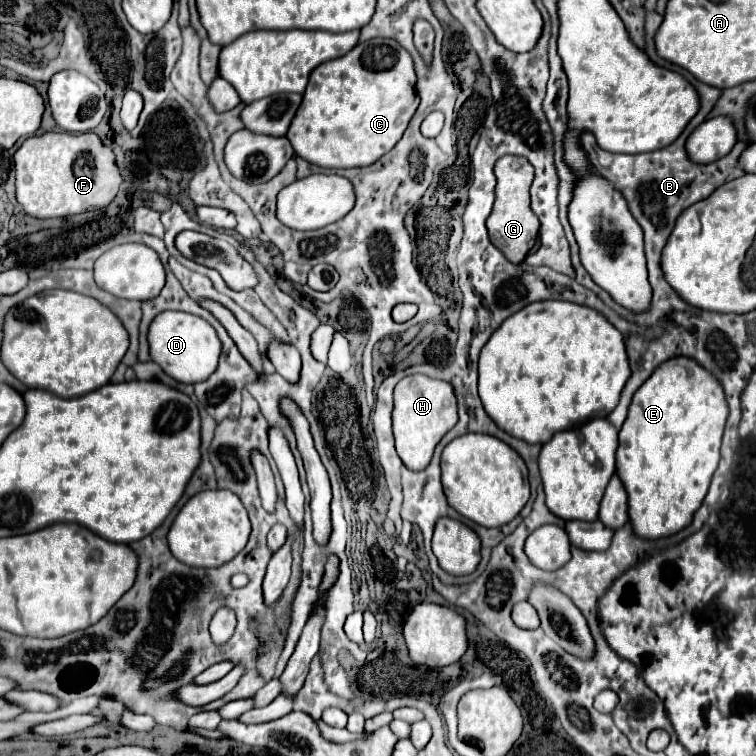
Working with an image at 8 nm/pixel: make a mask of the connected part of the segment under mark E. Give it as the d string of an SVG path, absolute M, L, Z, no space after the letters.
M675 357L675 359L669 359L667 363L661 363L653 375L649 377L649 381L645 381L637 393L633 395L633 401L631 401L631 407L629 407L629 415L619 431L619 449L617 449L617 473L621 475L621 481L625 481L625 489L627 489L627 495L629 495L629 521L633 525L633 531L643 537L643 539L657 539L657 537L665 537L665 535L673 535L681 529L685 529L691 519L693 519L693 513L701 507L703 499L705 499L705 493L709 489L709 483L711 483L711 477L717 469L717 463L719 463L719 447L721 447L721 437L723 437L723 429L725 429L725 421L727 421L727 401L725 401L725 391L721 389L721 383L713 377L713 373L705 371L701 365L697 365L691 357Z

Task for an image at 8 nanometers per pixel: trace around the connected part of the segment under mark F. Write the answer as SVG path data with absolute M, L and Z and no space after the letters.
M43 133L23 141L23 145L15 151L15 169L17 169L17 201L23 211L31 217L47 219L47 217L69 217L85 211L95 211L107 207L121 183L123 177L115 163L115 153L103 145L99 135L95 133Z

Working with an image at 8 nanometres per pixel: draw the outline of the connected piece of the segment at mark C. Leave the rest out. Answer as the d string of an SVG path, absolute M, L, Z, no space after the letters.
M373 39L367 43L359 43L347 55L333 59L329 63L313 69L309 77L309 85L303 95L301 109L297 111L287 137L295 149L295 153L309 163L329 167L329 169L345 169L345 167L367 167L373 161L381 159L387 151L395 147L395 143L403 137L411 117L417 109L415 97L415 67L411 55L393 39Z

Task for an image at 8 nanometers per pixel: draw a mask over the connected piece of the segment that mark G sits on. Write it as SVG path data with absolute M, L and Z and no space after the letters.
M505 155L495 165L495 177L497 177L497 199L493 205L493 211L487 219L487 231L489 241L515 265L523 263L531 247L535 245L537 233L539 233L539 219L531 211L529 203L529 187L533 181L533 165L525 157Z

